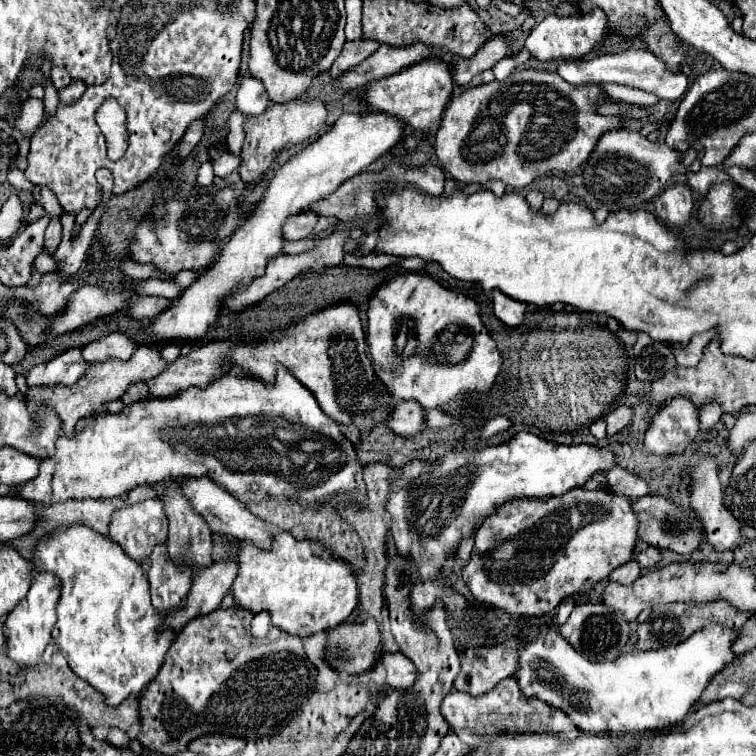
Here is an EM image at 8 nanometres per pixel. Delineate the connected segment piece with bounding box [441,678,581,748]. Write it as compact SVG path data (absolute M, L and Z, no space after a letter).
M507 678L503 680L499 686L495 686L495 690L473 698L471 694L463 694L463 692L449 692L443 698L441 704L441 714L443 718L451 724L453 732L471 748L479 742L481 736L491 736L497 730L509 730L509 732L531 732L531 734L565 734L569 740L577 738L581 732L579 728L571 722L571 718L567 718L567 714L563 714L563 710L549 706L547 702L541 702L537 698L527 698L519 688L517 688L517 680L515 678Z

